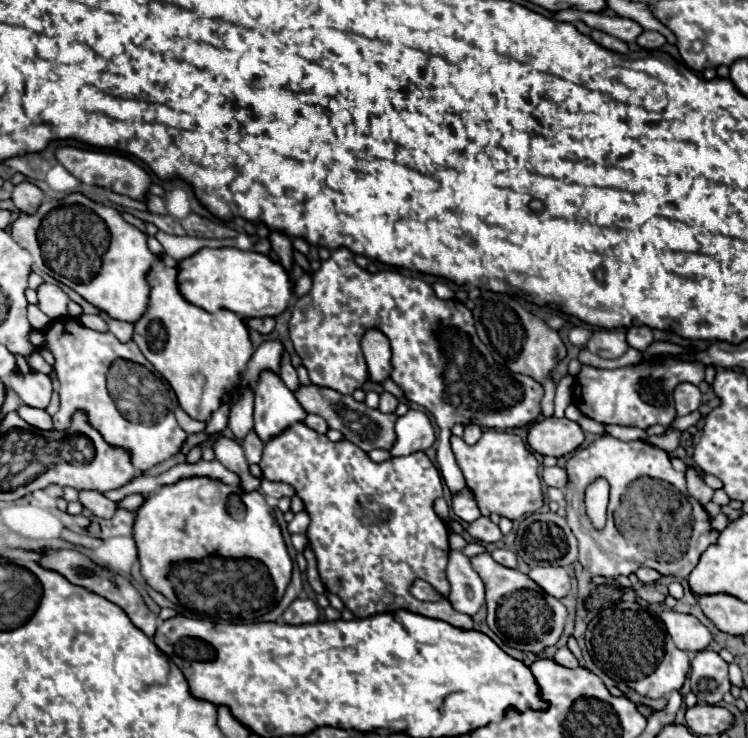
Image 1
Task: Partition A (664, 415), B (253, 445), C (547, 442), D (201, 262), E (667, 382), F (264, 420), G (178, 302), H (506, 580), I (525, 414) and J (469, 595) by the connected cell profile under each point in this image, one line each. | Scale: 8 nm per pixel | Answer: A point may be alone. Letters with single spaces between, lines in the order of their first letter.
A E
B
C
D
F
G
H
I
J

